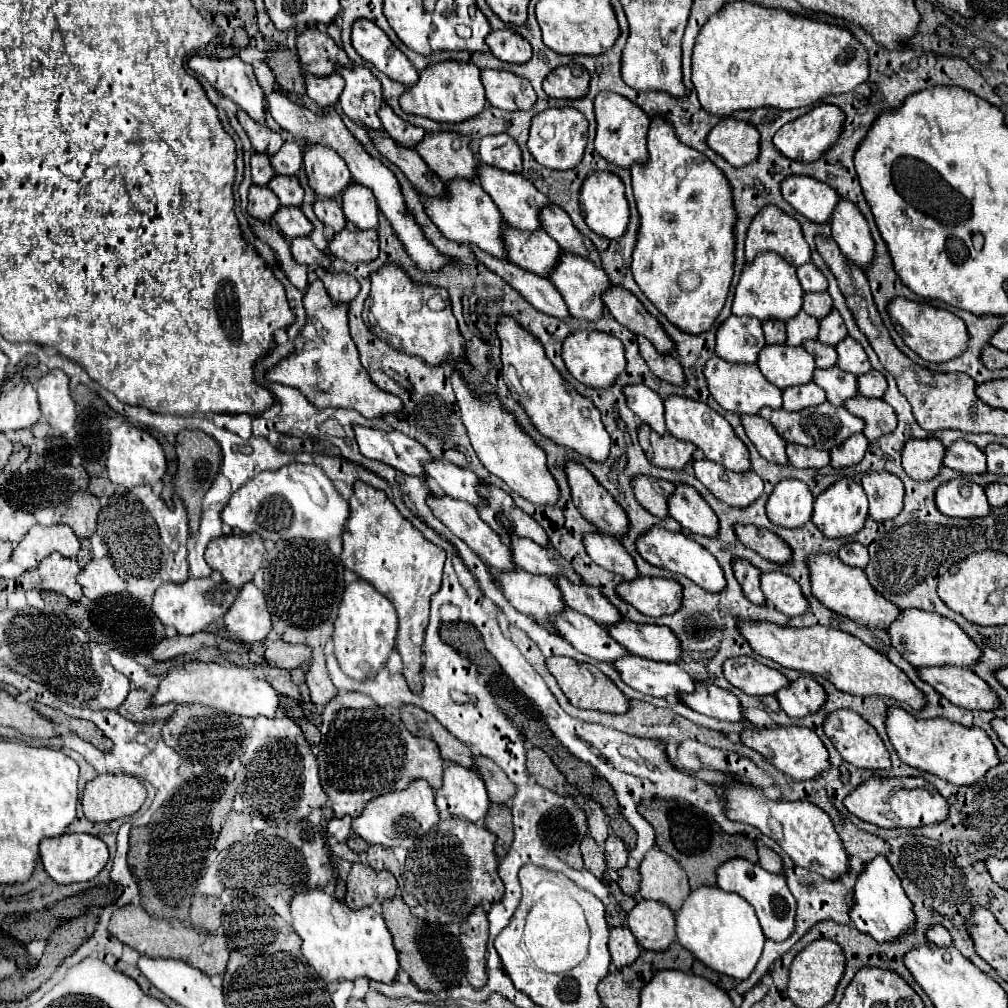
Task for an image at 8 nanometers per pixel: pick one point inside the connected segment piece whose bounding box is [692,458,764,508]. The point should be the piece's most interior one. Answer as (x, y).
(739, 489)

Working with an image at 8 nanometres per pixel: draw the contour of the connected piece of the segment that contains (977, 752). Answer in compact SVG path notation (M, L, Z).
M890 706L886 712L886 732L902 762L956 786L982 780L982 776L1000 762L990 736L982 728L948 722L942 716L920 720L908 714L904 708Z

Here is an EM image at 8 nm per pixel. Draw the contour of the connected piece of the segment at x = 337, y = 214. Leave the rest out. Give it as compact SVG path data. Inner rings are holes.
M316 196L314 212L326 226L332 226L336 232L340 232L346 226L344 212L338 200L324 200L324 196Z

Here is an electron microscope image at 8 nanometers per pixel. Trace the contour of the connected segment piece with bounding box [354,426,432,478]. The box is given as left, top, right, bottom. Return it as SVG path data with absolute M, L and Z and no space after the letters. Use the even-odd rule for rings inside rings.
M354 426L354 434L362 456L384 462L404 474L424 478L422 462L432 460L432 456L420 442L396 430L382 432L364 426Z

